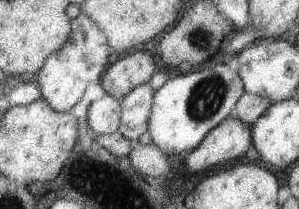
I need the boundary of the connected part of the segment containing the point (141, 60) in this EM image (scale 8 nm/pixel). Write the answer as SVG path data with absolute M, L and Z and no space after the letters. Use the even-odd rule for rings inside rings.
M135 51L112 62L102 78L103 89L123 101L130 91L149 83L158 72L154 58L158 60L148 51Z

